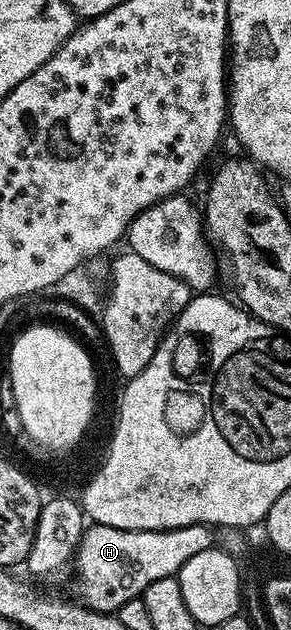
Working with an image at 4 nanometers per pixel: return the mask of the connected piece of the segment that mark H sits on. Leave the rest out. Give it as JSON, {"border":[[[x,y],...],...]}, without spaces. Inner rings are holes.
{"border":[[[90,523],[81,535],[81,545],[75,557],[77,584],[81,587],[80,603],[95,612],[117,613],[123,602],[141,597],[151,582],[176,576],[187,558],[195,558],[195,554],[203,554],[203,550],[214,547],[213,535],[214,529],[207,524],[160,532],[119,530],[115,526]]]}

